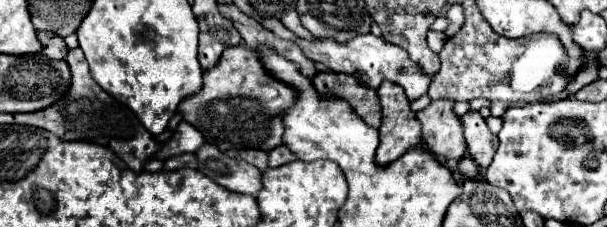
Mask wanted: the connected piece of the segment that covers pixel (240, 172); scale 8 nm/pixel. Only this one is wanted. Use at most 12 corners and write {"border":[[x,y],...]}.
{"border":[[213,145],[195,157],[203,175],[233,193],[257,195],[261,171]]}

